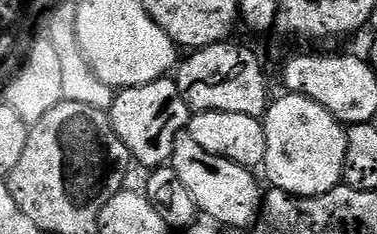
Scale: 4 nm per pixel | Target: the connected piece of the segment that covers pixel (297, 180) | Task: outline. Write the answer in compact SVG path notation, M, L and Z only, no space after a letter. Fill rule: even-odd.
M282 93L282 98L270 101L263 119L265 135L267 136L267 156L263 163L263 171L269 177L269 186L295 194L298 198L314 198L320 194L331 192L342 185L345 176L345 161L347 160L346 127L335 115L311 100L306 94Z

